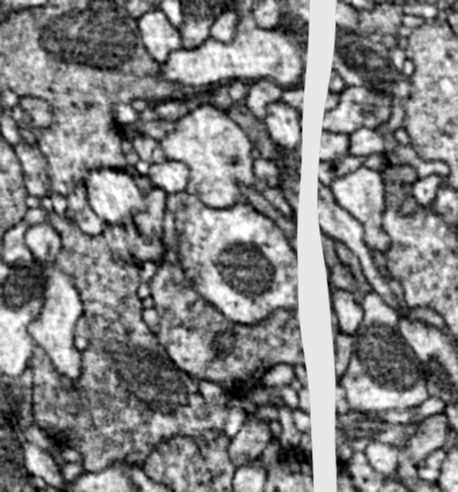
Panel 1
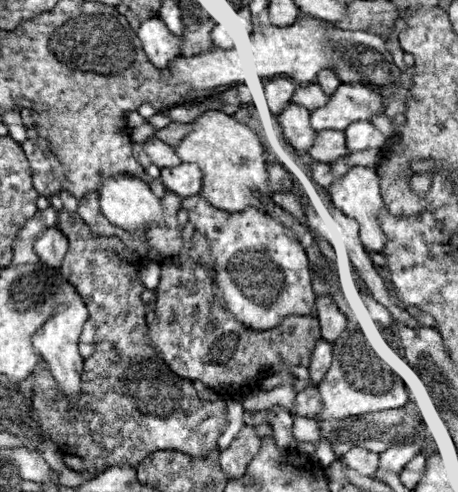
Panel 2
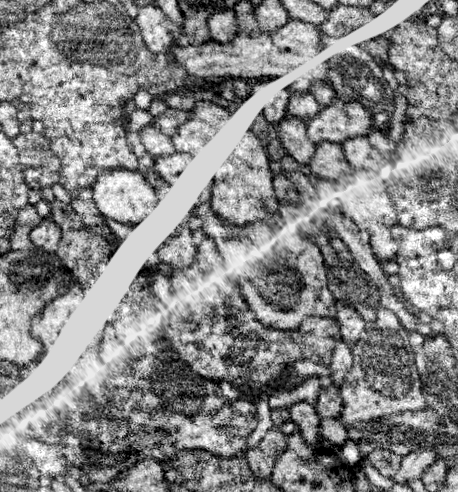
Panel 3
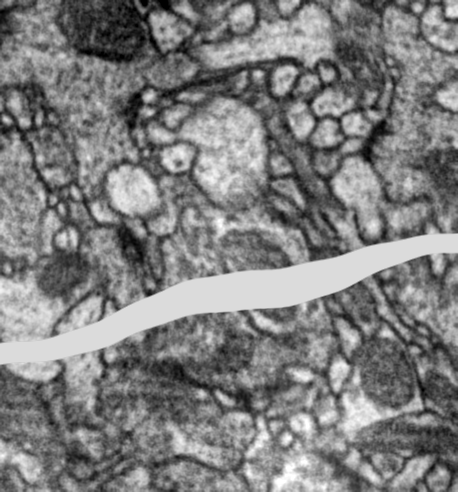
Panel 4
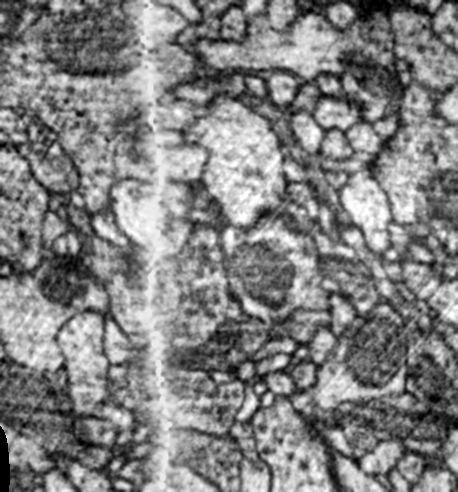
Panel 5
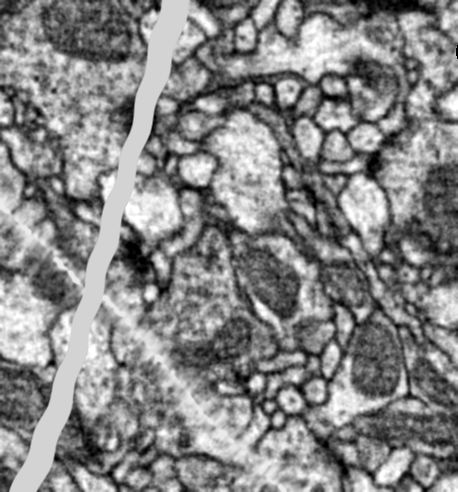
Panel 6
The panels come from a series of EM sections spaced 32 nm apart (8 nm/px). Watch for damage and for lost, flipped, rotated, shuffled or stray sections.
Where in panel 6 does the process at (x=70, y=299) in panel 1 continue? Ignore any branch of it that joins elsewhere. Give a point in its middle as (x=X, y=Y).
(x=95, y=396)

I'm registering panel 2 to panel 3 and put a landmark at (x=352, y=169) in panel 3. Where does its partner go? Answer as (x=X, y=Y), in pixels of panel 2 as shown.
(x=351, y=150)

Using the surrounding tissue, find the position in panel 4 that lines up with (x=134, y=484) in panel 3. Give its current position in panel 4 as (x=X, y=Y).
(x=121, y=491)

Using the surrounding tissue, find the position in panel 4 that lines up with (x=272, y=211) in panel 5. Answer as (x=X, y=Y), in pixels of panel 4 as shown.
(x=258, y=204)

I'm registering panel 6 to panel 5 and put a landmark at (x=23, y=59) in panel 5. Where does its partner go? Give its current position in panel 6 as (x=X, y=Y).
(x=21, y=36)

